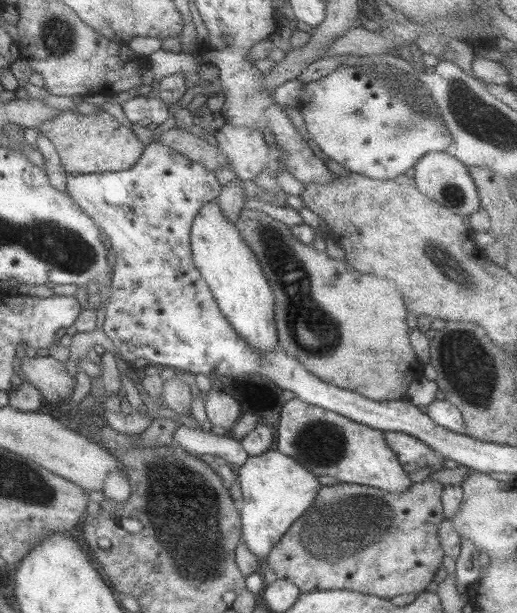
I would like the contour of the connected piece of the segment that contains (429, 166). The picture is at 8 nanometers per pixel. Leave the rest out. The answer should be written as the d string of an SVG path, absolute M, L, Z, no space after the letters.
M451 151L447 153L427 152L423 158L419 158L419 162L413 166L413 170L415 170L414 179L417 190L446 206L445 208L450 209L453 214L467 219L482 209L480 196L468 167L459 162Z

